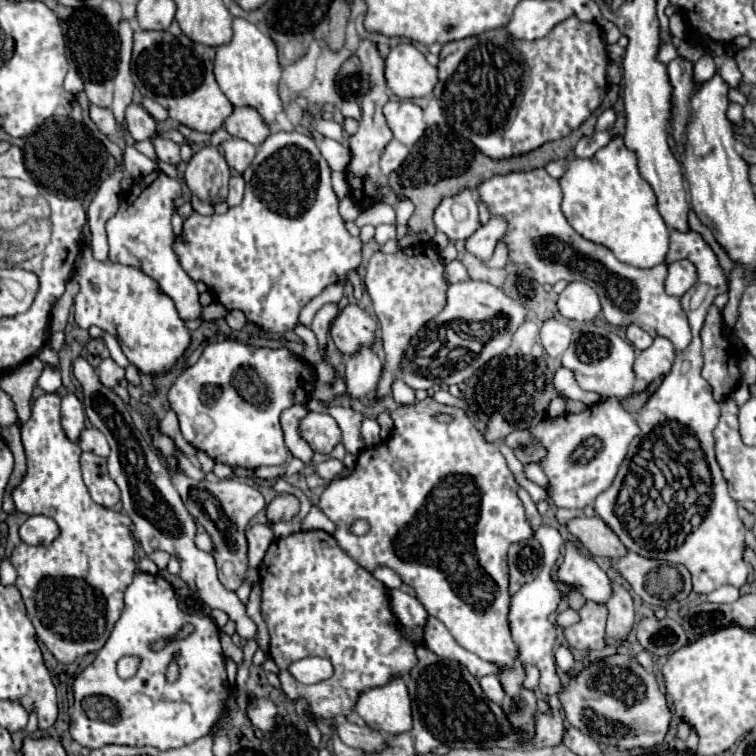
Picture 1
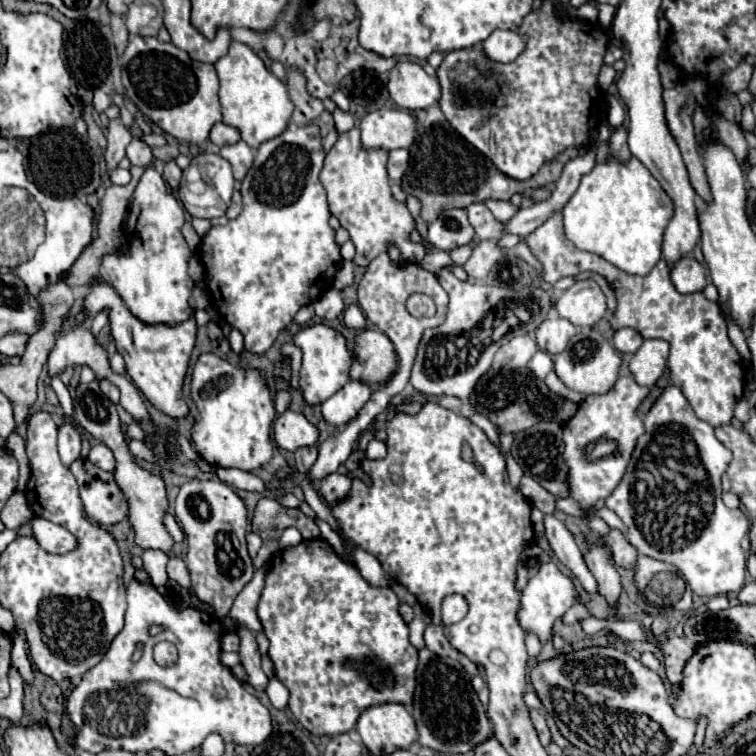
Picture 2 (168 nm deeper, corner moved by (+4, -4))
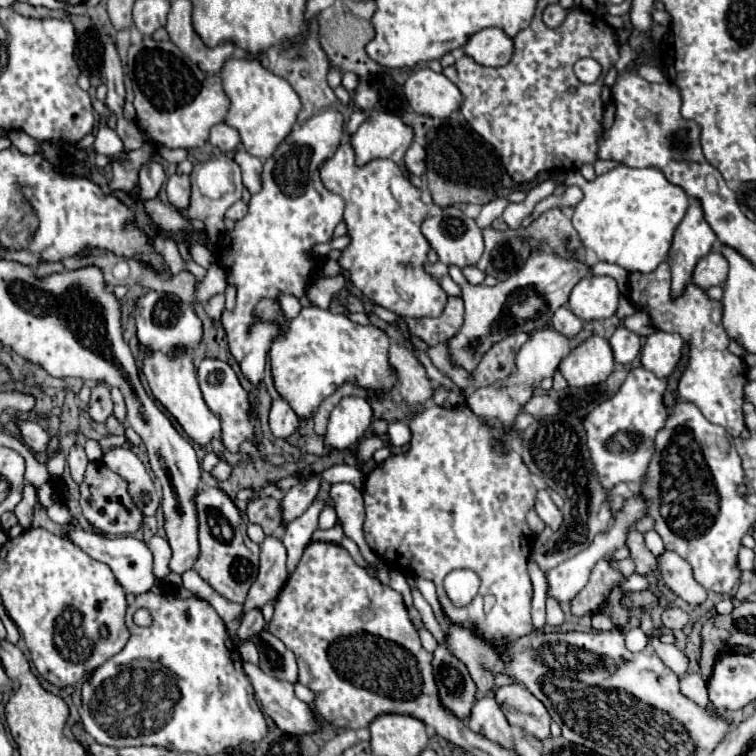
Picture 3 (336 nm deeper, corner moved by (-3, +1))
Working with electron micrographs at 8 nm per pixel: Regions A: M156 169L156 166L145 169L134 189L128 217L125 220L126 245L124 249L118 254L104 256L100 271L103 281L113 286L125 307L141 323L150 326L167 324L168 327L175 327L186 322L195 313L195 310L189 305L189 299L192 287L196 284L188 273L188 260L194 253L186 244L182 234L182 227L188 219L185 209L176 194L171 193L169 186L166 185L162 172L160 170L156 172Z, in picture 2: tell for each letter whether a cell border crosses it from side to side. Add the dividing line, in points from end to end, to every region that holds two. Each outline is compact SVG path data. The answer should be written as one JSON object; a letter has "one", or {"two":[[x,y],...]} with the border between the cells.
{"A":"one"}

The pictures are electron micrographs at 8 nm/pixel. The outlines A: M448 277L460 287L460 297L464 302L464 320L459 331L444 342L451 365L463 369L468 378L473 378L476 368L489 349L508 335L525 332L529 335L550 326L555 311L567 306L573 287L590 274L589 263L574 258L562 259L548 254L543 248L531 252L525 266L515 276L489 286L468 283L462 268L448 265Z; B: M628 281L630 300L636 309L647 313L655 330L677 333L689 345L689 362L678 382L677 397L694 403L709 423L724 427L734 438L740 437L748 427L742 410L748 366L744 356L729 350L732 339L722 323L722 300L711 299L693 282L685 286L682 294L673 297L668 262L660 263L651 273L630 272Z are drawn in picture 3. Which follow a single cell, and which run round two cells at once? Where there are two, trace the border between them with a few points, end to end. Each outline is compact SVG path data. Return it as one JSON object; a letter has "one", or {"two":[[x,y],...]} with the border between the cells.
{"A":"one","B":"one"}

